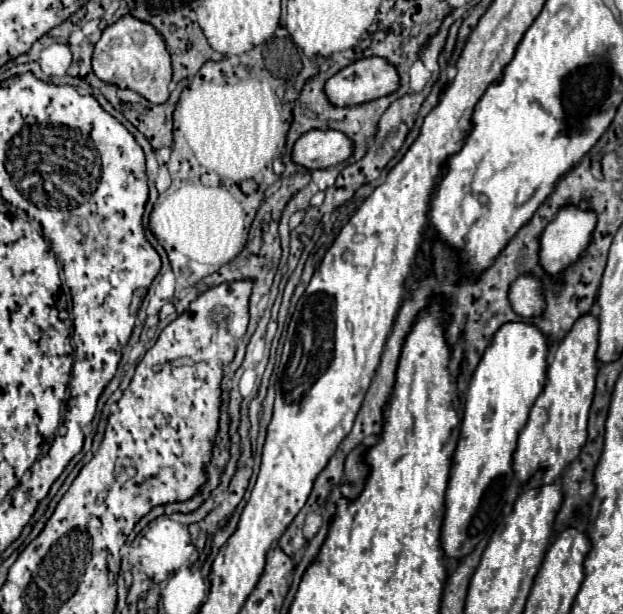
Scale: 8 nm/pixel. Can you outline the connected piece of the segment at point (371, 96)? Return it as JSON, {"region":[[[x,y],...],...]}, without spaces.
{"region":[[[372,56],[372,58],[356,60],[350,66],[342,68],[332,78],[328,78],[328,82],[324,84],[324,94],[328,94],[328,102],[332,102],[332,106],[356,106],[356,104],[364,104],[364,102],[382,98],[386,94],[392,94],[396,88],[398,88],[396,68],[388,64],[384,58]]]}

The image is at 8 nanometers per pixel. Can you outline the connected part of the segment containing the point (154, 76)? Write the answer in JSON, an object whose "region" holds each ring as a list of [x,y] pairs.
{"region":[[[130,14],[118,18],[114,24],[104,28],[100,40],[94,46],[92,70],[102,82],[134,90],[152,104],[164,104],[170,96],[172,66],[164,38],[160,38],[158,30],[152,24],[140,22]]]}

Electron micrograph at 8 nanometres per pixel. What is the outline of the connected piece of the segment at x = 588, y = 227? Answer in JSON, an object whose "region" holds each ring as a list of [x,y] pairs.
{"region":[[[574,204],[562,206],[556,214],[556,218],[552,218],[552,222],[548,222],[548,226],[542,230],[540,234],[540,266],[544,268],[544,272],[552,278],[560,278],[564,274],[564,270],[574,264],[584,250],[588,250],[588,244],[592,240],[592,230],[596,228],[596,212],[594,210],[582,210]]]}

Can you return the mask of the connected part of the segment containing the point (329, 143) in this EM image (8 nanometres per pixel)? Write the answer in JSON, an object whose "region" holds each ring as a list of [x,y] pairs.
{"region":[[[310,130],[296,140],[290,156],[308,170],[328,168],[352,156],[352,140],[338,130]]]}

